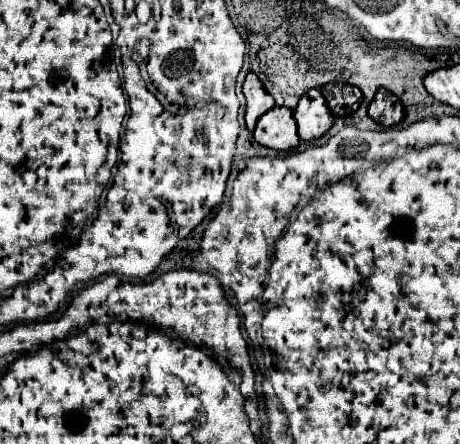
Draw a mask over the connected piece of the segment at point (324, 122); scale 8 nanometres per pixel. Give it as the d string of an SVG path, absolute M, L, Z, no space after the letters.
M307 90L299 106L293 110L297 126L299 126L299 138L305 142L311 142L315 138L321 138L331 126L333 126L333 114L327 108L325 98L319 90Z

